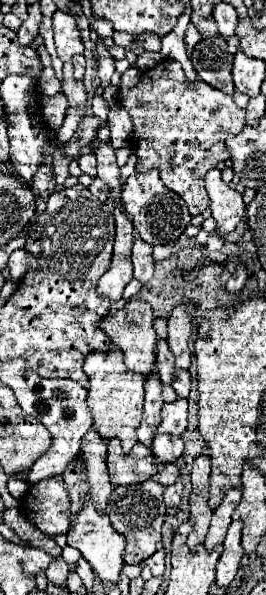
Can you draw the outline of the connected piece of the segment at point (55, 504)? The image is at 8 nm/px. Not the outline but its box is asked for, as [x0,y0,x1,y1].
[20,476,70,538]

